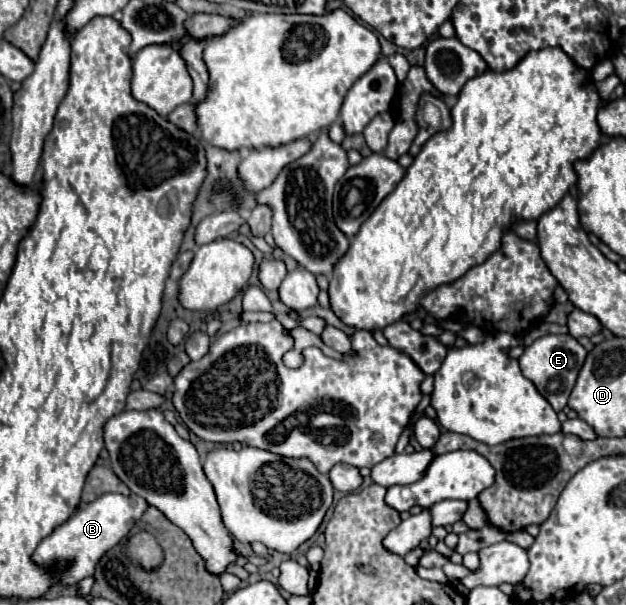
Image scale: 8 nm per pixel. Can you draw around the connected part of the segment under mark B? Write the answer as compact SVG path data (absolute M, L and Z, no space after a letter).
M102 494L94 502L86 504L86 508L80 508L70 520L66 520L62 526L58 526L48 538L44 538L44 542L40 542L40 546L36 548L32 560L40 566L52 566L56 562L74 560L74 564L64 570L60 582L62 584L76 584L78 580L94 574L96 562L112 546L116 546L122 538L128 536L128 532L132 530L132 526L144 514L146 508L148 508L148 504L144 502L144 498L140 498L136 494L130 494L130 496Z

